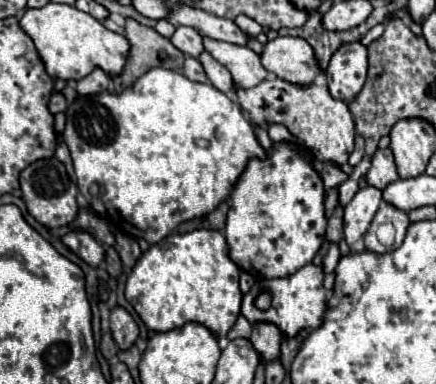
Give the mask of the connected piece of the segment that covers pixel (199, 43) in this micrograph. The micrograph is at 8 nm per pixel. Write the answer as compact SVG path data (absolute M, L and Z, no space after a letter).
M177 27L175 35L171 37L171 43L183 51L185 55L191 55L191 57L199 57L205 47L203 47L203 37L199 35L199 31L191 29L191 27Z

